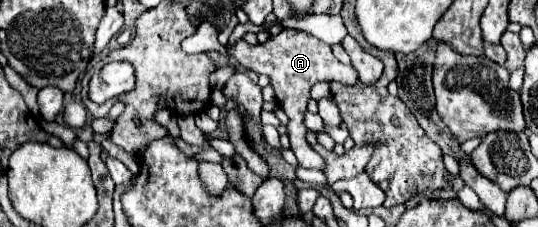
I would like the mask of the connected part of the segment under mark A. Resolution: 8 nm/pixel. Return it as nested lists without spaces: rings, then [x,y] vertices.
[[[282,29],[278,35],[272,35],[266,43],[250,45],[244,39],[240,39],[234,45],[227,45],[226,47],[230,55],[242,67],[256,71],[258,75],[268,75],[270,77],[270,85],[276,91],[278,105],[284,109],[284,113],[290,119],[290,123],[288,123],[290,149],[294,152],[296,159],[298,159],[298,165],[300,167],[308,167],[308,169],[324,169],[324,161],[320,159],[320,155],[316,155],[310,149],[310,145],[304,139],[306,127],[302,125],[302,119],[306,115],[306,105],[308,105],[308,99],[310,99],[310,89],[318,81],[326,81],[326,83],[338,81],[338,83],[344,83],[344,85],[356,85],[356,81],[358,81],[356,69],[352,65],[340,63],[332,55],[330,45],[322,43],[314,35],[310,35],[306,31],[300,31],[300,29]]]

